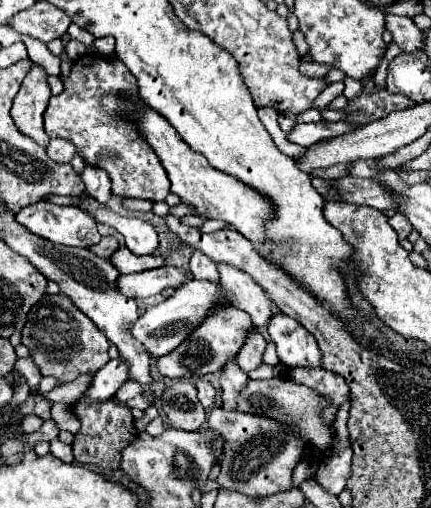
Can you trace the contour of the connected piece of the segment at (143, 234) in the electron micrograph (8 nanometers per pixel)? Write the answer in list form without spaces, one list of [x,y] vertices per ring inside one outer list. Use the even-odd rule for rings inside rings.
[[[88,200],[82,208],[86,208],[86,212],[90,212],[98,222],[116,228],[124,236],[126,248],[130,252],[152,256],[158,250],[158,246],[160,246],[158,244],[158,232],[154,230],[154,226],[150,222],[146,222],[142,218],[118,216],[94,200]]]

